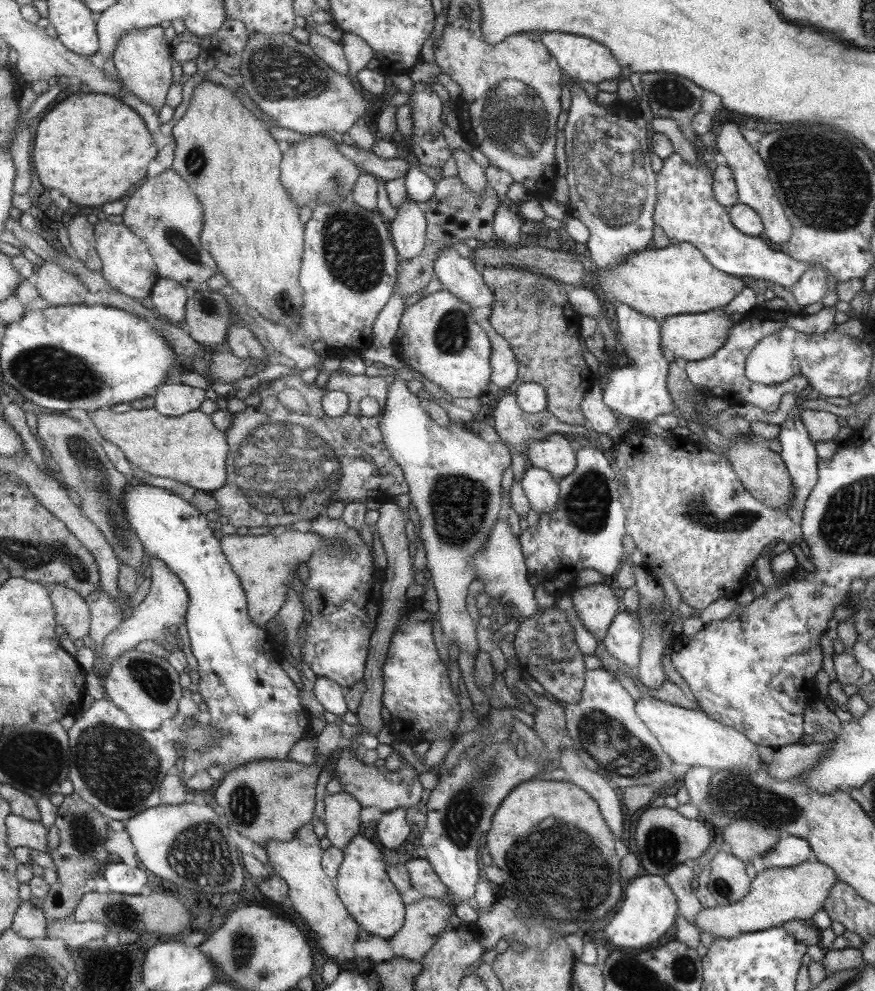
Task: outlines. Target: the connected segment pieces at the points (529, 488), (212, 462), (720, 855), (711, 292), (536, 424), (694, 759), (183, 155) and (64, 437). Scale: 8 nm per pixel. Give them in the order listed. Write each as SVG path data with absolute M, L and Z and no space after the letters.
M529 466L525 468L520 483L530 509L539 515L551 516L550 512L554 511L558 502L558 479L546 469Z
M103 408L89 418L104 440L121 447L137 471L159 478L170 478L191 488L211 492L226 482L226 456L229 445L221 431L213 428L209 415L198 410L181 416L163 416L151 409L130 409L123 413Z
M719 846L719 851L707 865L709 876L706 884L717 905L727 906L748 893L751 879L745 873L744 864L724 846Z
M669 243L663 248L631 253L622 263L599 269L597 284L611 304L626 304L635 312L658 320L723 308L744 287L741 277L719 272L689 243Z
M508 390L500 397L492 412L493 428L501 442L509 442L521 454L524 444L550 434L567 434L572 426L562 423L549 412L526 413L517 404L515 390Z
M641 696L634 701L637 718L658 739L662 751L675 764L706 766L712 772L731 767L743 767L754 771L759 763L767 759L768 750L755 745L738 730L708 717L699 709L682 708L653 697Z
M203 79L199 86L195 86L187 104L185 114L175 122L172 127L172 137L174 140L174 157L170 170L181 176L186 184L190 186L190 190L198 197L202 203L202 232L201 244L218 265L218 271L227 279L229 286L243 296L245 307L253 308L263 318L269 320L273 324L280 325L286 329L287 334L297 334L297 328L302 324L301 312L303 308L304 289L297 284L297 274L299 274L299 264L301 264L301 254L303 254L303 224L297 218L297 204L291 200L286 192L285 186L279 182L279 162L281 160L281 152L277 150L275 140L269 136L264 122L259 122L241 102L235 93L221 85L213 84L213 82Z
M41 414L37 429L60 468L58 477L81 498L83 516L93 521L94 526L107 538L120 563L137 570L145 553L125 515L124 492L128 485L127 477L113 464L104 446L68 414Z

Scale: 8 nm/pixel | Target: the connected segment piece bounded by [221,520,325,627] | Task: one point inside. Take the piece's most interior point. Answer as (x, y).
(264, 564)

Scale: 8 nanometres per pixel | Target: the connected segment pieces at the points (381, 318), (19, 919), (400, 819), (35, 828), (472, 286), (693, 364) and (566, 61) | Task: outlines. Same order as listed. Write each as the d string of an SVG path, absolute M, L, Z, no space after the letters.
M393 291L390 299L379 311L375 319L374 328L371 329L372 344L375 346L393 346L394 336L397 334L400 320L406 307L404 298L397 291Z
M31 899L19 907L12 928L21 936L35 940L47 937L47 925L46 912L39 902Z
M397 807L381 813L375 836L385 848L395 849L407 838L411 830L409 826L405 819L405 809Z
M12 812L6 823L10 832L8 839L12 849L26 846L29 849L47 852L49 829L47 830L40 820L31 820Z
M453 247L444 248L434 260L434 276L446 291L454 293L472 309L494 304L494 293L484 280L479 280L471 259L461 258Z
M766 305L758 306L734 324L726 338L726 343L718 351L715 351L713 355L698 361L687 361L684 367L686 375L696 387L700 388L705 396L718 396L727 401L729 405L752 404L762 410L779 412L779 408L783 408L783 396L787 396L787 392L794 394L801 392L807 386L806 377L796 375L783 383L769 386L755 383L746 377L745 364L747 355L768 335L783 327L796 329L798 332L806 334L828 332L834 326L834 314L835 310L832 306L818 306L814 309L805 310L800 314L794 314L789 310L772 311Z
M541 32L540 37L547 52L557 61L558 67L563 70L563 76L568 83L587 82L596 85L604 80L617 78L617 74L619 74L618 62L610 50L605 45L598 44L598 41L590 40L589 37L560 32Z

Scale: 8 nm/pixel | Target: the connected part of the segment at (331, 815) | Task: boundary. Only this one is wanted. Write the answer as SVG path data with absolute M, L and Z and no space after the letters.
M346 793L324 796L324 821L326 836L330 845L342 849L357 834L359 819L359 801Z

